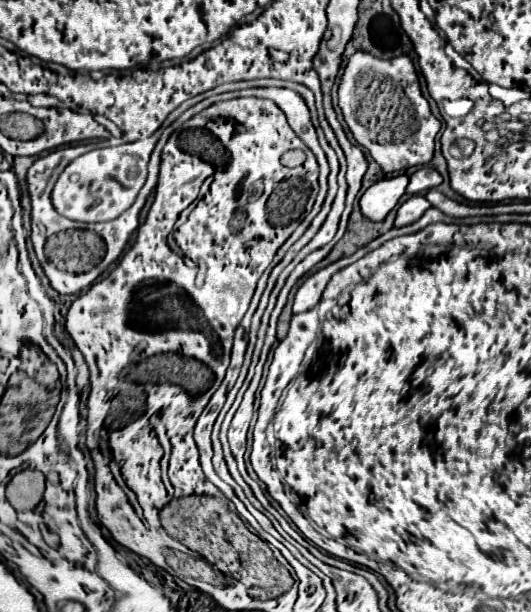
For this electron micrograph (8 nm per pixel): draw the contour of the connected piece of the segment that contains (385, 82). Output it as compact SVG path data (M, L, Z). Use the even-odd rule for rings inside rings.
M356 50L348 58L344 76L338 84L338 106L356 142L372 156L382 172L406 170L432 160L440 122L430 112L428 100L420 92L416 68L406 54L380 60L380 56L366 50Z

